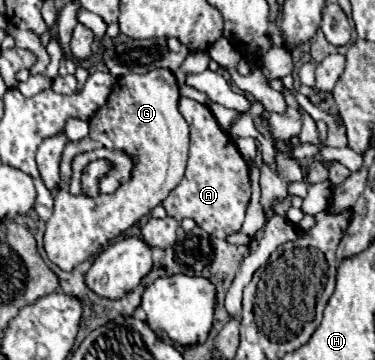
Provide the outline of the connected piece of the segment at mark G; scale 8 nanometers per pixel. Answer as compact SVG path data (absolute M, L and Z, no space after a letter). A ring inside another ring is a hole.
M152 70L146 74L120 76L108 96L108 102L90 118L90 132L78 142L68 142L60 162L60 190L54 198L54 216L46 222L44 250L48 258L62 270L96 256L108 242L132 228L142 216L150 214L180 184L188 158L188 124L178 112L180 90L170 70ZM96 148L112 148L126 152L134 168L130 180L122 182L114 194L104 196L72 196L68 186L72 178L72 160Z

